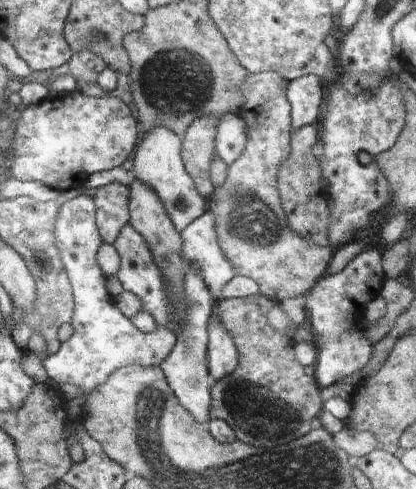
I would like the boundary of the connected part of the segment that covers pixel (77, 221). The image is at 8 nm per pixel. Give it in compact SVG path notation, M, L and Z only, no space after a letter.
M90 191L59 205L53 235L72 287L74 314L70 323L73 334L61 343L57 353L44 359L44 365L53 383L73 383L81 387L81 395L70 402L68 415L73 419L85 406L91 391L102 386L114 371L130 365L160 367L177 343L177 337L167 327L159 327L151 333L139 331L107 291L107 277L97 261L97 252L103 241L98 232L96 205Z

